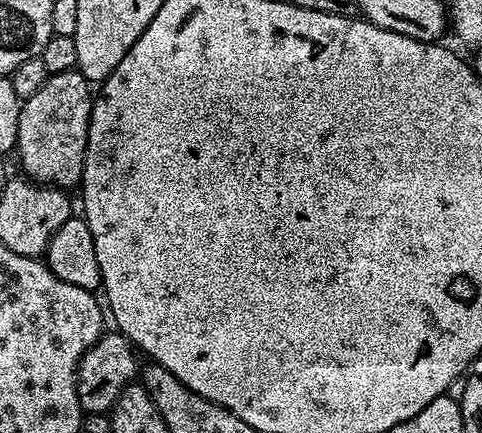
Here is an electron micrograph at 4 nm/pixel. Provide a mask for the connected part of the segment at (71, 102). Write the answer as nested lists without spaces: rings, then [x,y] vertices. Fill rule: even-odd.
[[[78,70],[48,75],[45,86],[33,94],[33,98],[22,101],[19,110],[19,129],[17,130],[17,153],[23,168],[30,179],[40,184],[50,184],[64,190],[78,185],[83,178],[83,155],[87,149],[87,135],[91,121],[93,88]]]

